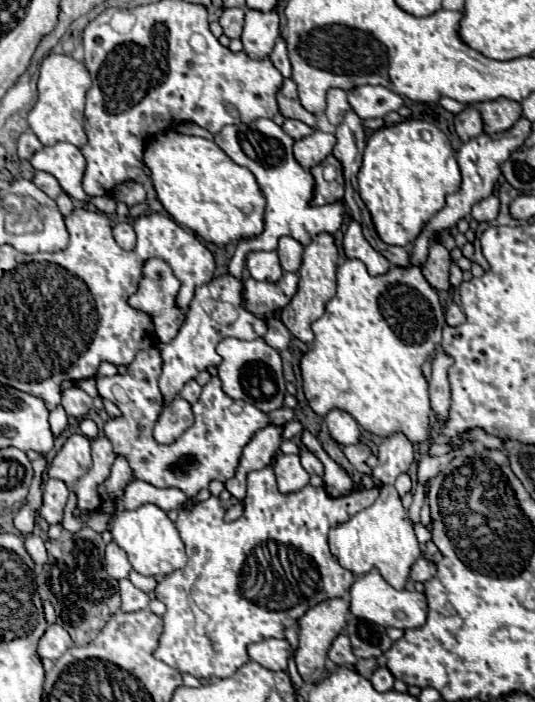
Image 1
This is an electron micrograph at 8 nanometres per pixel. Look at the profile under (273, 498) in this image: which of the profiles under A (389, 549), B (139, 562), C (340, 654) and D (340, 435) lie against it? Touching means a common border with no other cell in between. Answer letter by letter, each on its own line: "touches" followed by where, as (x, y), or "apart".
A: touches (341, 523)
B: touches (184, 551)
C: apart
D: apart

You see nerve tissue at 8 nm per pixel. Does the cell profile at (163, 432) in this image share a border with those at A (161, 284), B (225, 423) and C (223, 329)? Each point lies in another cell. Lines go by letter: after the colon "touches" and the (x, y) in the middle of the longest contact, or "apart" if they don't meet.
A: apart
B: touches (177, 438)
C: touches (171, 401)

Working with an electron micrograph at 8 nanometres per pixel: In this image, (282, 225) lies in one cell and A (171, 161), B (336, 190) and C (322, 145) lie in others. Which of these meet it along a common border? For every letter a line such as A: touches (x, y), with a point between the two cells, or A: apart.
A: touches (255, 182)
B: touches (312, 193)
C: touches (297, 160)

